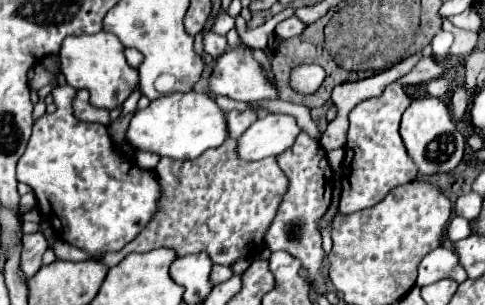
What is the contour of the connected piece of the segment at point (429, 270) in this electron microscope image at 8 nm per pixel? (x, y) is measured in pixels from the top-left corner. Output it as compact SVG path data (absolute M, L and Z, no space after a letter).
M434 249L430 251L418 265L418 279L416 279L416 285L418 287L424 287L424 285L432 285L440 279L456 279L458 283L462 283L464 279L467 279L466 271L464 267L460 267L458 263L458 257L452 249Z

